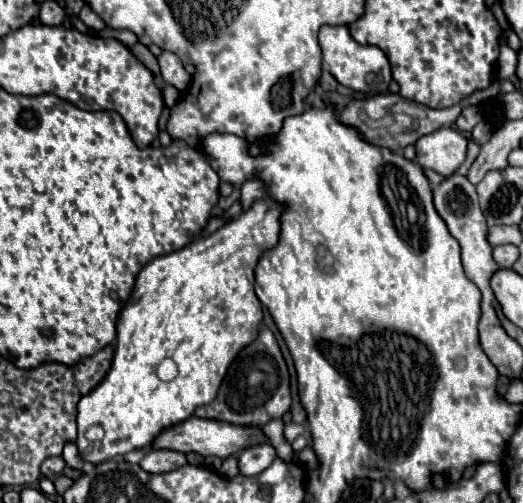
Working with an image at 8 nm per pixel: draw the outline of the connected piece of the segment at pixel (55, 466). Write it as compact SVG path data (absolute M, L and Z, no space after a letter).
M48 457L48 459L42 461L40 471L42 471L44 477L50 477L50 475L54 475L54 473L60 473L64 467L66 467L66 463L64 463L62 457Z

